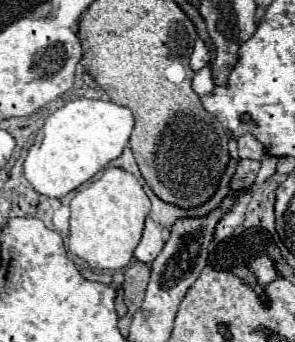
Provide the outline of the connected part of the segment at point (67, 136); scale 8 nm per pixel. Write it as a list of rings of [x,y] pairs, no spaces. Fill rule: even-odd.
[[[74,99],[44,119],[24,159],[24,177],[46,197],[64,197],[92,179],[128,145],[134,119],[128,107],[102,99]]]

